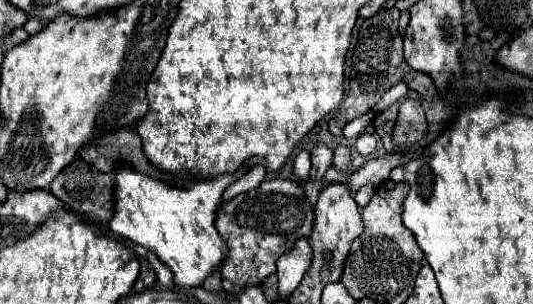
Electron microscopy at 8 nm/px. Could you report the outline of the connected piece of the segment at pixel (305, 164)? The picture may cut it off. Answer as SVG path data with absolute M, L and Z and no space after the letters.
M301 150L297 156L295 156L295 162L293 162L293 168L295 168L295 174L301 178L301 182L305 182L309 178L309 170L311 170L311 160L309 160L309 152L307 150Z

